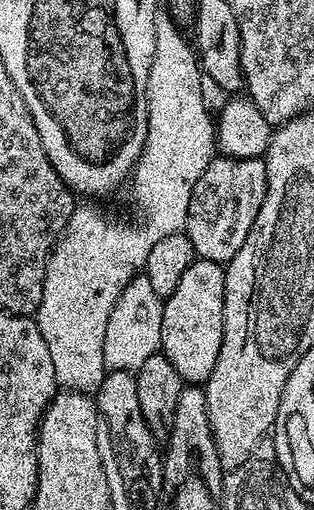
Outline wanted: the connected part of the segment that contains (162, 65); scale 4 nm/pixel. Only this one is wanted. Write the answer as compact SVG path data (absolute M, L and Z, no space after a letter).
M159 16L155 20L155 51L153 64L147 77L147 135L143 145L143 155L139 157L133 171L135 182L135 206L139 209L139 223L136 226L118 226L111 222L108 226L75 226L67 229L55 239L54 246L46 255L47 267L41 292L39 309L33 317L41 336L45 336L45 348L49 348L49 360L53 360L55 381L60 387L80 392L94 392L103 382L103 340L105 324L113 304L135 275L146 267L149 252L157 240L173 236L186 228L191 192L206 166L217 154L217 139L213 114L207 111L203 99L204 75L197 61L192 43L183 39L184 31L175 25L169 16Z

